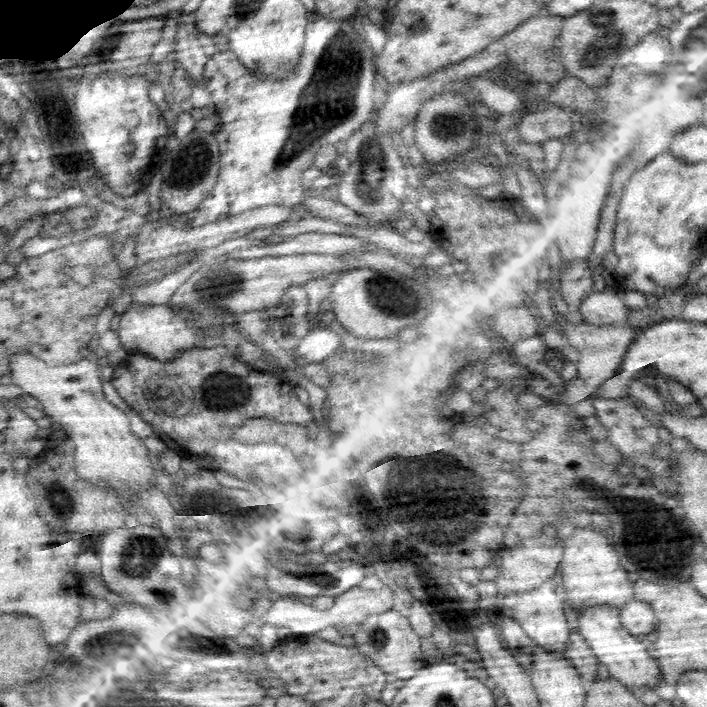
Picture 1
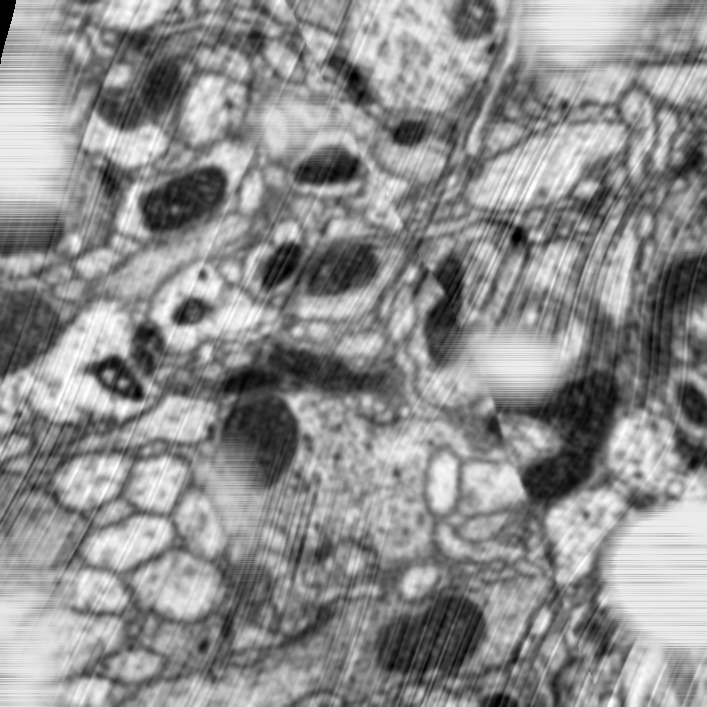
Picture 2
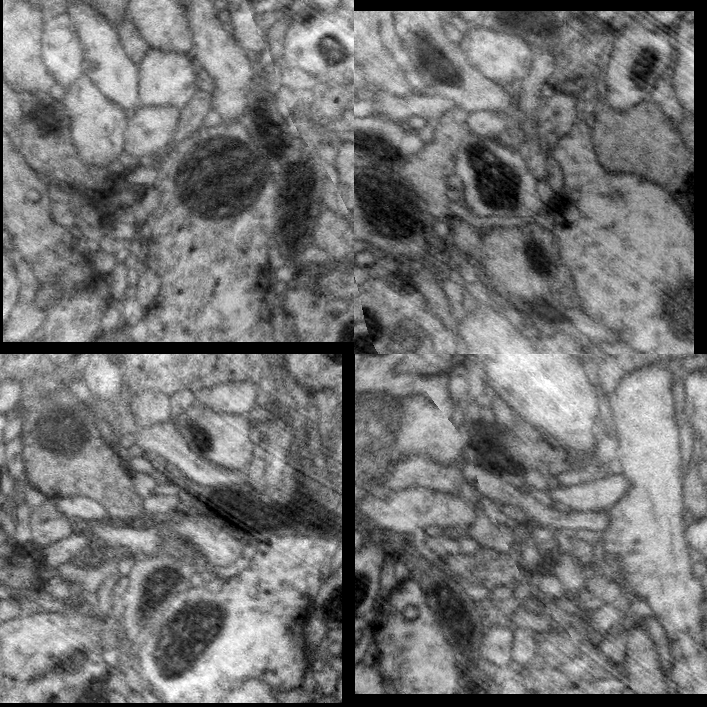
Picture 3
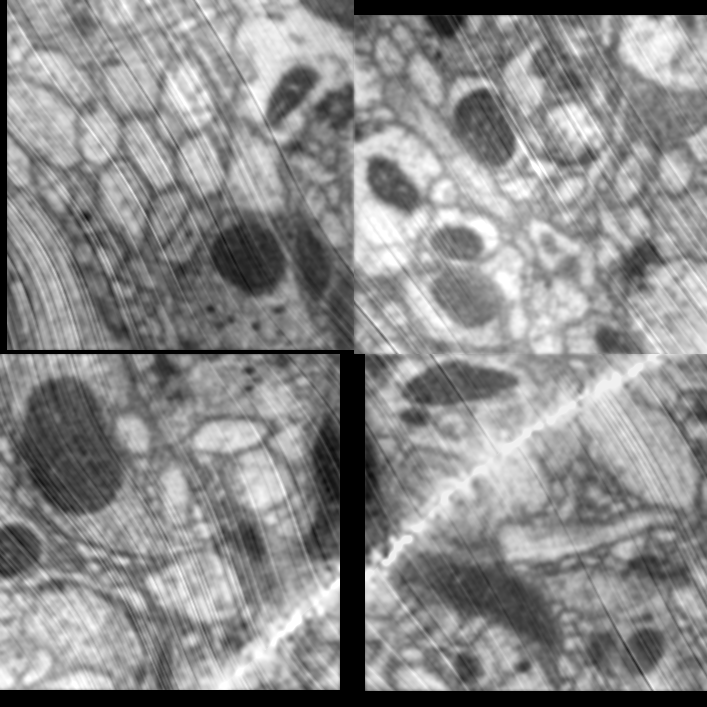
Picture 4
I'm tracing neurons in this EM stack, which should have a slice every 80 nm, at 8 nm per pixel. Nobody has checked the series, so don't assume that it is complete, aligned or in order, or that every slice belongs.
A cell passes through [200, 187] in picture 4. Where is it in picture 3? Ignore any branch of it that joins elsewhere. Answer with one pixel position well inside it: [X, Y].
[166, 79]

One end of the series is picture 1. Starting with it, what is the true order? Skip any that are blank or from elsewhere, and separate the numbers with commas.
1, 3, 2, 4

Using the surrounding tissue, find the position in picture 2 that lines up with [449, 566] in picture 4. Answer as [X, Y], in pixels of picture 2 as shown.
[635, 365]

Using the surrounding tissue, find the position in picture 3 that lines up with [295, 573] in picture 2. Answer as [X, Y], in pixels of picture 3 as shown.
[128, 237]

